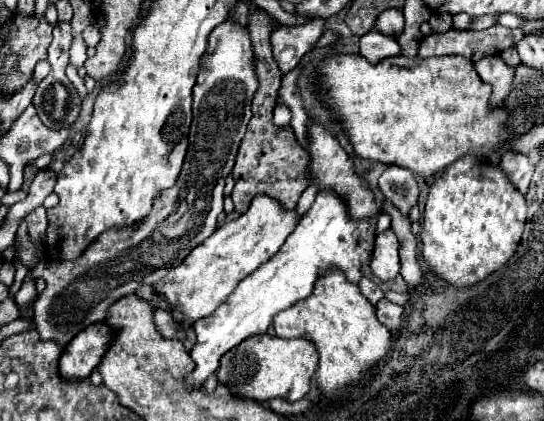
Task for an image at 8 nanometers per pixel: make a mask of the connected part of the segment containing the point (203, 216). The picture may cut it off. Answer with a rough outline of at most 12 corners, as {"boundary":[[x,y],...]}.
{"boundary":[[248,30],[208,38],[190,146],[138,228],[40,262],[62,348],[216,230],[258,90]]}

